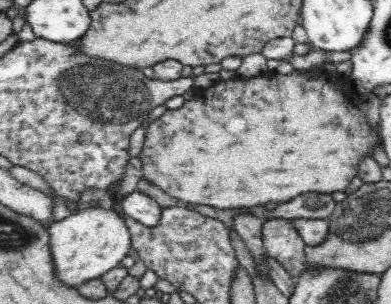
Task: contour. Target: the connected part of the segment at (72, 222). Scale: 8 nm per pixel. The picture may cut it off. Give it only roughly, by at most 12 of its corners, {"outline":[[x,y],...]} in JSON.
{"outline":[[81,207],[47,229],[56,278],[100,278],[132,248],[116,208]]}

